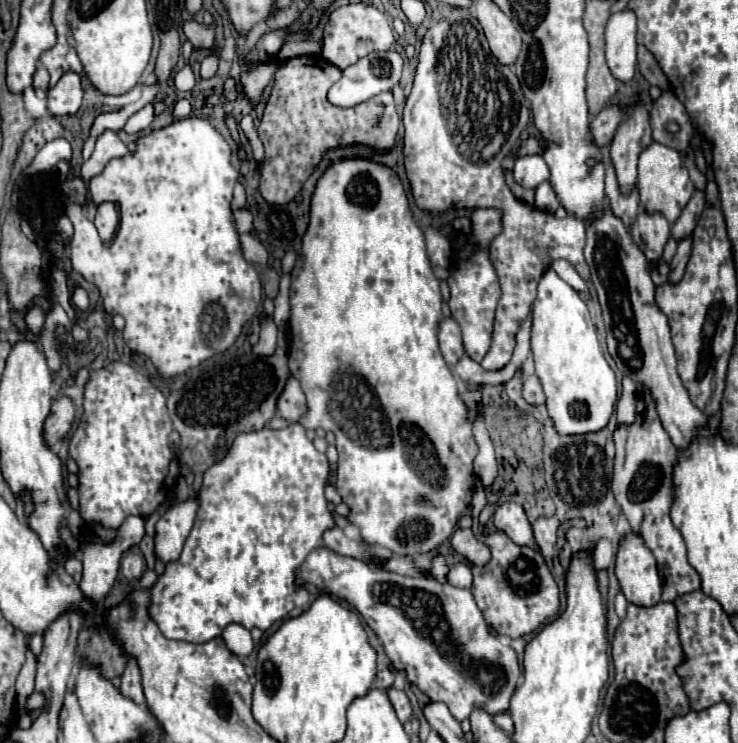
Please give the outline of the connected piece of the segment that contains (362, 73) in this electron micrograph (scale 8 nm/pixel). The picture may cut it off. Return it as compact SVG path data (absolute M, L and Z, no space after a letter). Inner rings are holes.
M387 50L387 52L373 52L365 58L361 58L361 62L355 62L353 66L345 68L343 70L343 76L339 82L335 82L329 90L329 100L335 104L335 106L343 106L343 108L349 108L349 106L355 106L359 102L365 102L369 100L371 96L379 94L381 88L385 90L391 90L393 86L399 84L401 80L401 72L403 72L403 58L399 52L395 50Z

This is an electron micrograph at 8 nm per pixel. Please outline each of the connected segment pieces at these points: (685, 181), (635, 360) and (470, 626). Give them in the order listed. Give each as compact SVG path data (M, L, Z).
M651 142L639 156L639 180L637 188L641 194L641 206L647 212L661 212L671 224L679 218L681 210L689 202L693 190L689 190L689 174L687 168L681 168L681 156L677 150L667 148L663 144Z
M609 204L603 208L601 216L591 216L587 220L585 260L603 310L609 354L623 376L631 378L637 388L647 388L651 392L663 428L677 448L685 448L691 442L695 428L707 426L709 420L691 402L677 374L669 322L655 302L655 284L649 274L649 262L641 248L633 242L625 222L613 214Z
M325 546L309 554L305 566L301 566L299 570L299 578L315 584L327 594L335 594L337 598L347 600L353 608L357 608L383 642L385 654L391 658L393 666L397 670L405 670L409 682L421 688L421 692L425 692L433 702L447 704L447 708L459 722L465 720L465 716L469 716L475 708L483 708L493 716L509 712L509 702L521 676L519 662L515 650L509 644L503 644L499 638L489 634L487 622L477 608L471 590L455 588L451 584L439 584L431 578L413 578L387 570L377 572L369 568L369 564L355 558L339 556Z

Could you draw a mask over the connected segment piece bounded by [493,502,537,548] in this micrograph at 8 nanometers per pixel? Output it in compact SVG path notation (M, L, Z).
M515 502L501 504L493 514L493 524L499 530L503 530L509 538L513 538L513 542L517 542L521 546L537 548L537 544L533 540L531 524L529 524L529 520L519 504L515 504Z

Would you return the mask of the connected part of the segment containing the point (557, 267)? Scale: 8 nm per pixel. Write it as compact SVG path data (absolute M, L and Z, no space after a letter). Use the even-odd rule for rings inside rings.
M555 260L555 262L551 264L551 268L553 268L565 282L569 282L569 286L573 286L575 290L579 290L583 296L589 296L583 278L577 274L577 270L575 270L575 266L573 266L571 262L567 262L567 260Z

